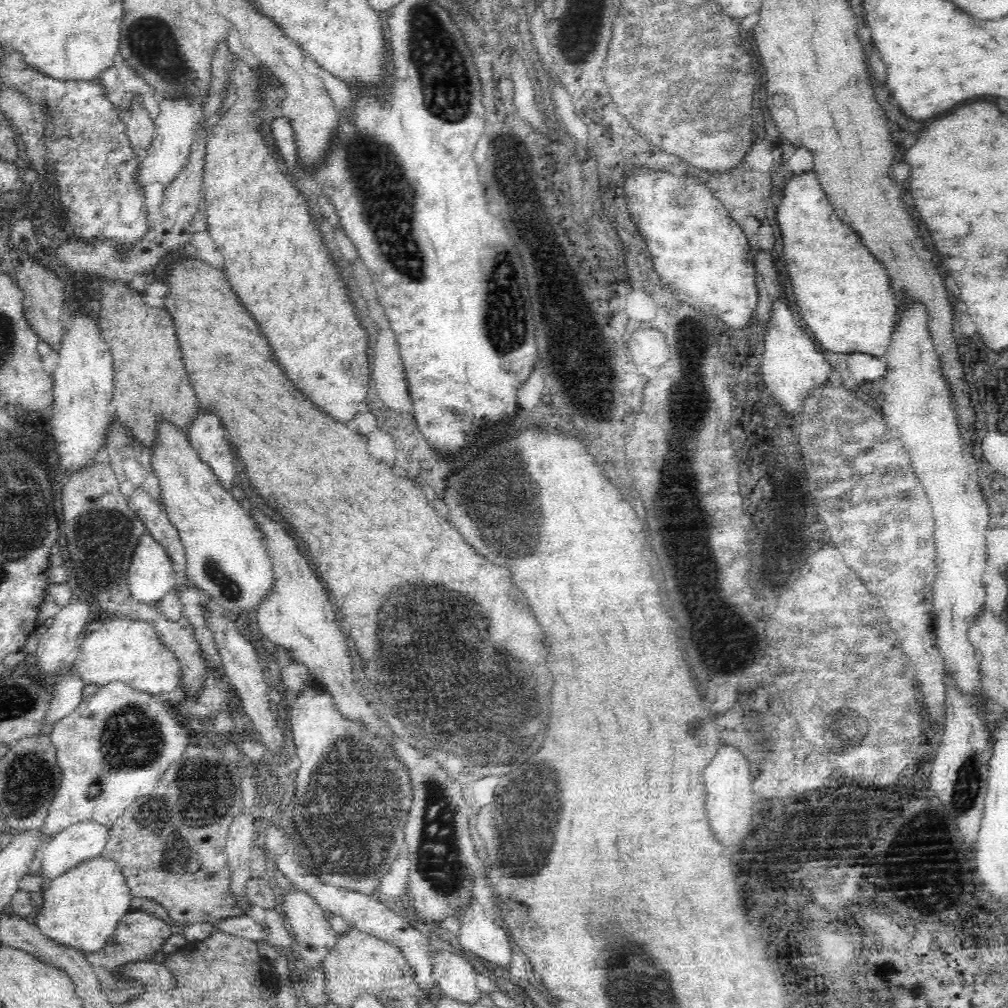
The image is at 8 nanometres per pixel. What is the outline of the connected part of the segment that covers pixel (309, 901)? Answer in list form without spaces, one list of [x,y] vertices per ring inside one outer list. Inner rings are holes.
[[[292,888],[292,890],[282,891],[280,897],[280,912],[295,937],[297,948],[294,954],[304,960],[306,966],[315,967],[323,962],[327,952],[333,947],[336,932],[324,917],[324,910],[318,905],[318,901],[302,889]]]

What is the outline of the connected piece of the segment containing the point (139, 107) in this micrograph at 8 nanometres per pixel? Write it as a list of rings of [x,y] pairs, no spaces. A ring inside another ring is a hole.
[[[134,101],[127,116],[121,121],[126,126],[126,136],[136,150],[146,152],[153,141],[154,127],[144,105]]]

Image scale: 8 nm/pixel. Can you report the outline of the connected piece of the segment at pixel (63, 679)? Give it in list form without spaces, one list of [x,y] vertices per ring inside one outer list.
[[[71,667],[62,672],[55,680],[46,724],[54,725],[73,712],[82,703],[84,688],[84,679],[80,679],[76,673],[72,673]]]

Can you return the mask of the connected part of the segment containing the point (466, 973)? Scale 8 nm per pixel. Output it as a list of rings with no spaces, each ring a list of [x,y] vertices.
[[[433,949],[429,956],[430,976],[436,982],[439,991],[466,1003],[476,1003],[480,1000],[480,990],[477,988],[478,969],[470,964],[467,956],[452,954],[448,950]]]

